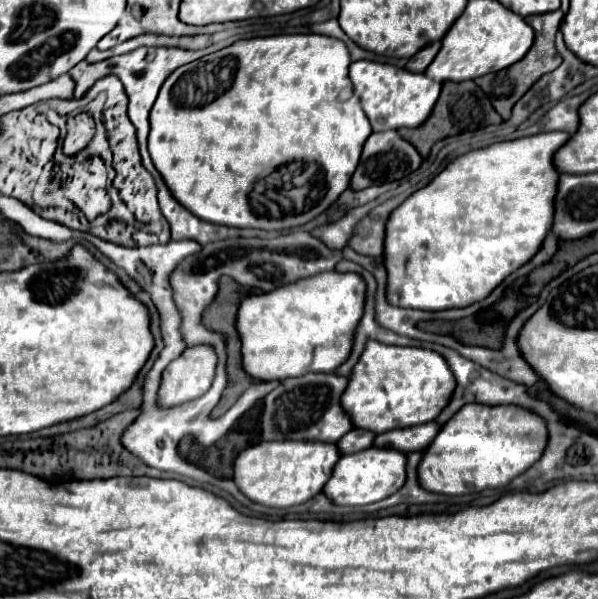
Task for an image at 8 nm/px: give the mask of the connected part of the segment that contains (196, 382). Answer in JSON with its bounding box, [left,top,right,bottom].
[157,346,217,408]

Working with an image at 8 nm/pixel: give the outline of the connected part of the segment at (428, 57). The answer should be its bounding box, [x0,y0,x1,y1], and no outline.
[407,42,441,72]

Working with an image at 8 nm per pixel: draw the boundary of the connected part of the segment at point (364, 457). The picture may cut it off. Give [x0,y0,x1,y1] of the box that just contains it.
[323,448,407,506]

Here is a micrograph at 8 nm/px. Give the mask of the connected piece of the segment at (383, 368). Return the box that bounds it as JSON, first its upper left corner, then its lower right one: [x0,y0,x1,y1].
[341,342,455,434]

